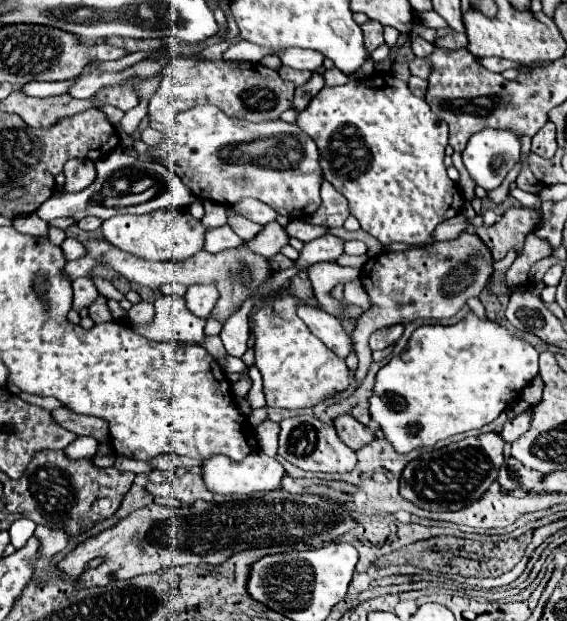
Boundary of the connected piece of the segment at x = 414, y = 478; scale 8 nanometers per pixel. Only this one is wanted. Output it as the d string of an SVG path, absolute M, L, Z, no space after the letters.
M481 433L477 437L465 437L443 449L435 449L413 459L401 479L401 495L421 509L429 511L459 511L477 501L489 485L497 479L497 471L503 463L505 441L499 433Z

